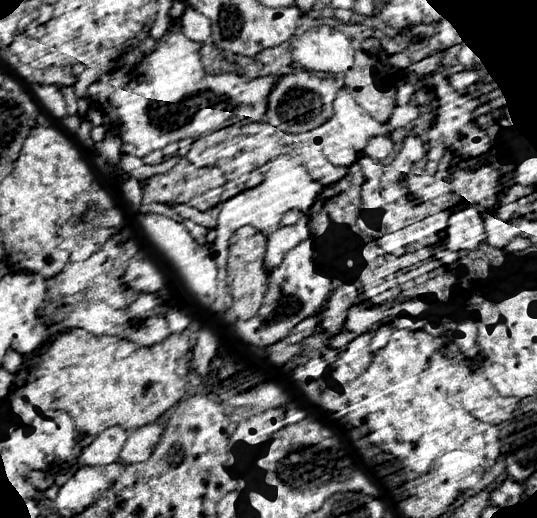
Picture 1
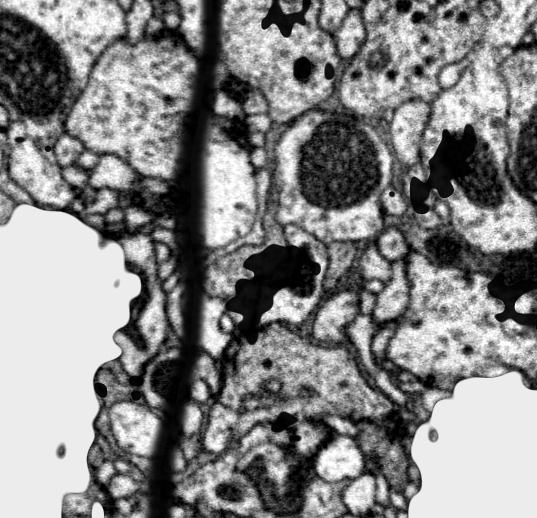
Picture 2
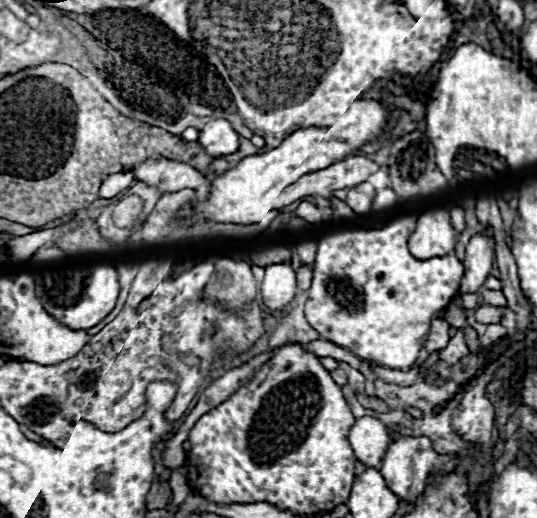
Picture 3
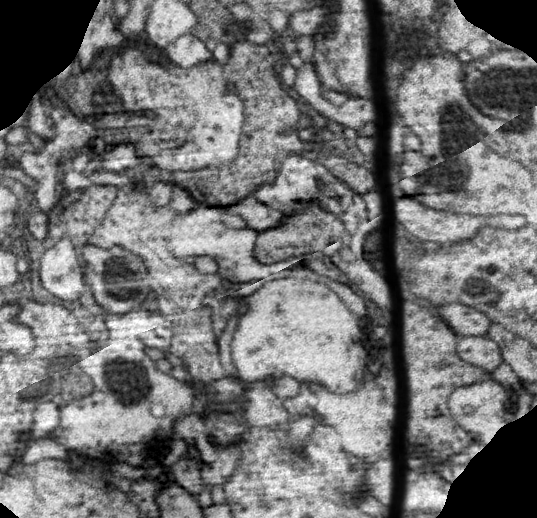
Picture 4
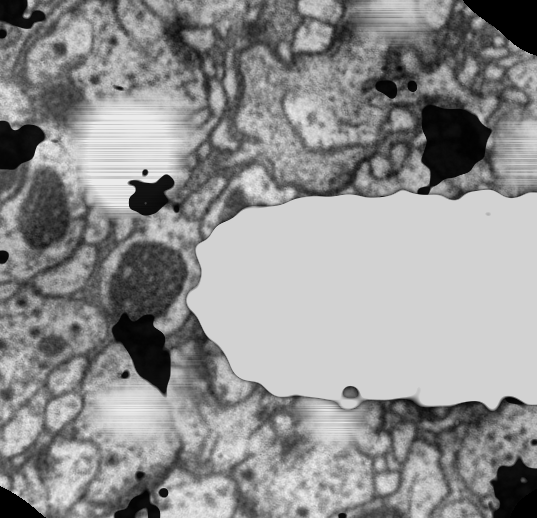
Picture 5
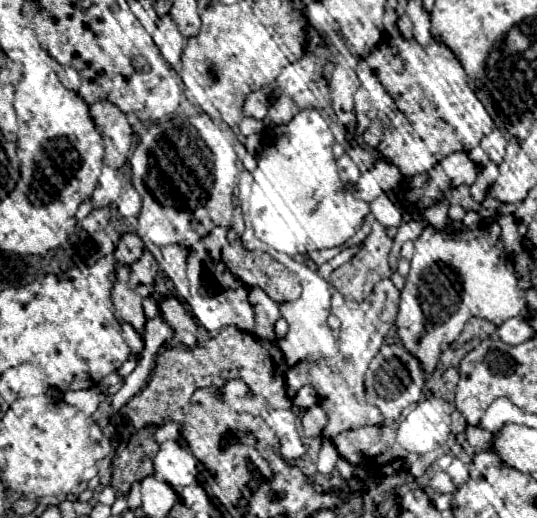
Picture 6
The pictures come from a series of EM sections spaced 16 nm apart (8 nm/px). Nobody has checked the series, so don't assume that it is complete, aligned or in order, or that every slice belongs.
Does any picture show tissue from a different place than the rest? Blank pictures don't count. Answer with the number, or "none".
3

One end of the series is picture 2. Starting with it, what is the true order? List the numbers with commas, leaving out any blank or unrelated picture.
2, 6, 1, 5, 4

